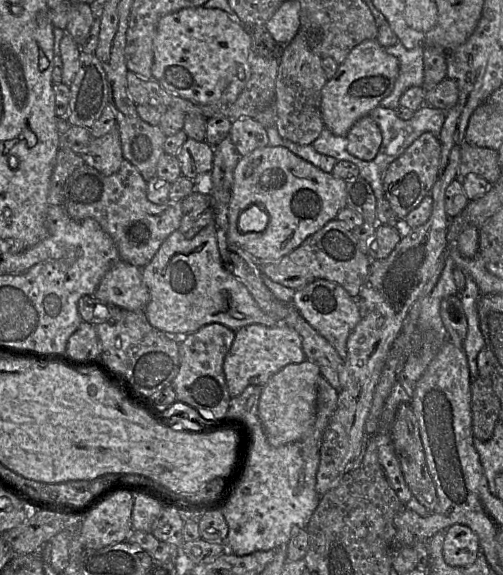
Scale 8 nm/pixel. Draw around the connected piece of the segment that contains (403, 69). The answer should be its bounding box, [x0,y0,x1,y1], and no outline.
[380,42,424,110]

